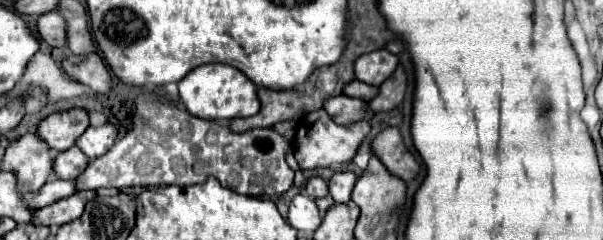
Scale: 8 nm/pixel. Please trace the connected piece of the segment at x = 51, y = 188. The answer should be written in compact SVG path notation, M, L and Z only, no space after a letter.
M50 180L50 182L46 182L46 186L42 186L42 190L22 196L22 200L28 208L34 210L34 208L44 208L44 206L48 206L60 198L74 194L74 192L76 192L74 180Z

